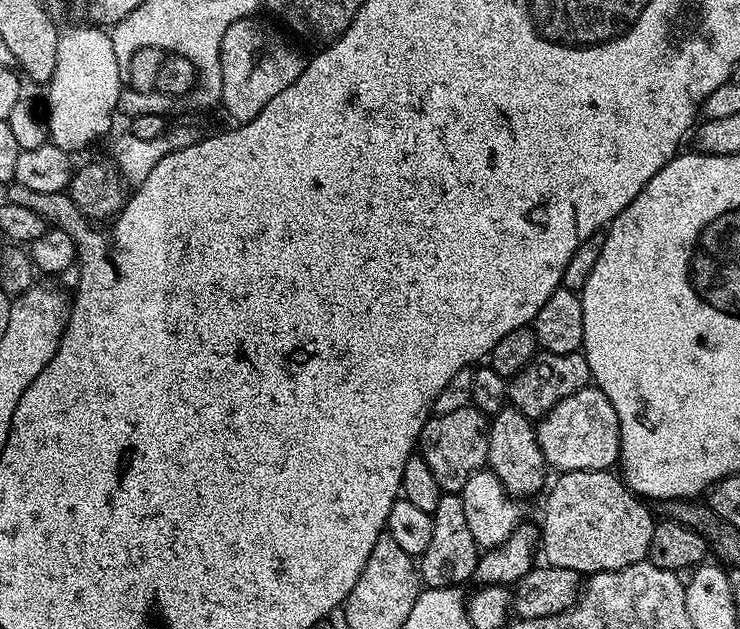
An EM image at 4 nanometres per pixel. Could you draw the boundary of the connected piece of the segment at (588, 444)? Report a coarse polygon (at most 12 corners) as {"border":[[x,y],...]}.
{"border":[[589,386],[536,424],[549,469],[603,472],[620,457],[618,414]]}

